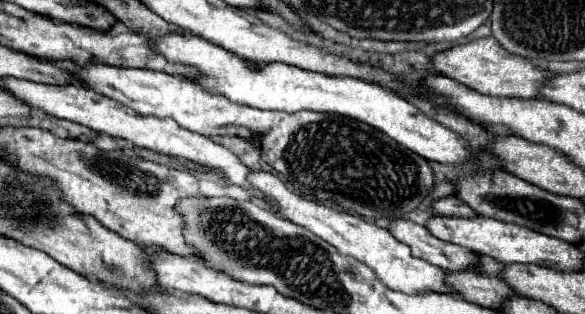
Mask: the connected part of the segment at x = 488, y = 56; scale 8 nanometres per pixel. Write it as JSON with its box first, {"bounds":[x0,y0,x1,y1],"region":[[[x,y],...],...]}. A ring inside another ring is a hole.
{"bounds":[431,36,551,98],"region":[[[493,36],[489,38],[477,38],[459,46],[453,46],[449,50],[437,52],[431,58],[431,64],[437,72],[443,76],[449,76],[473,90],[479,90],[481,94],[491,96],[513,96],[513,98],[539,98],[539,86],[551,76],[549,72],[543,72],[541,68],[531,66],[525,58],[519,58],[517,54],[511,54],[495,42]]]}

